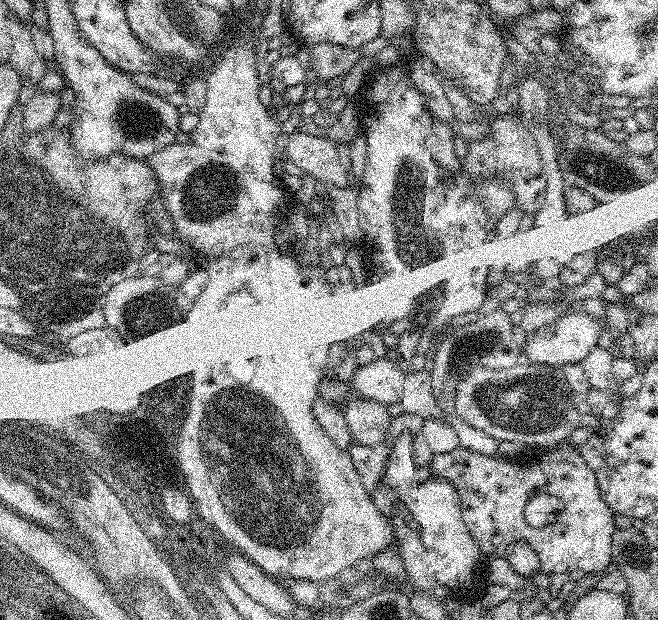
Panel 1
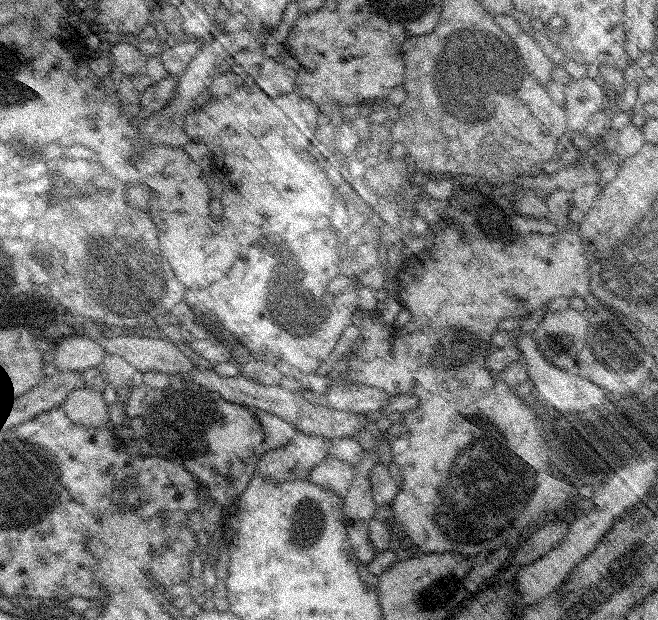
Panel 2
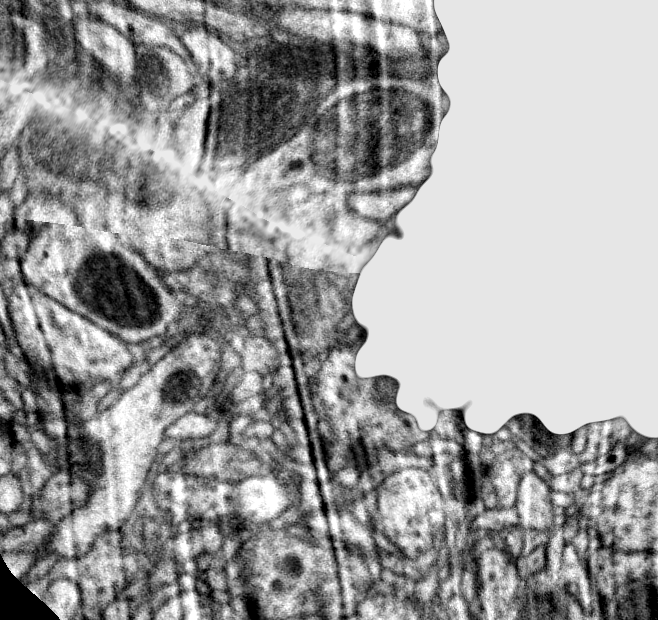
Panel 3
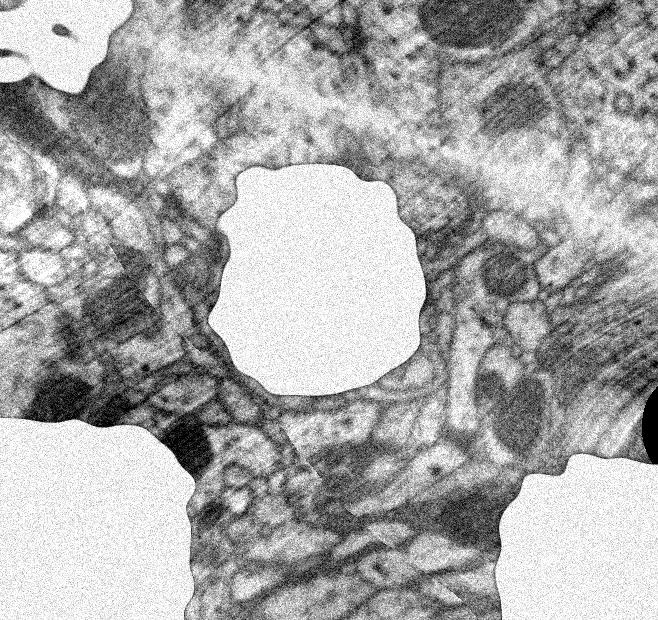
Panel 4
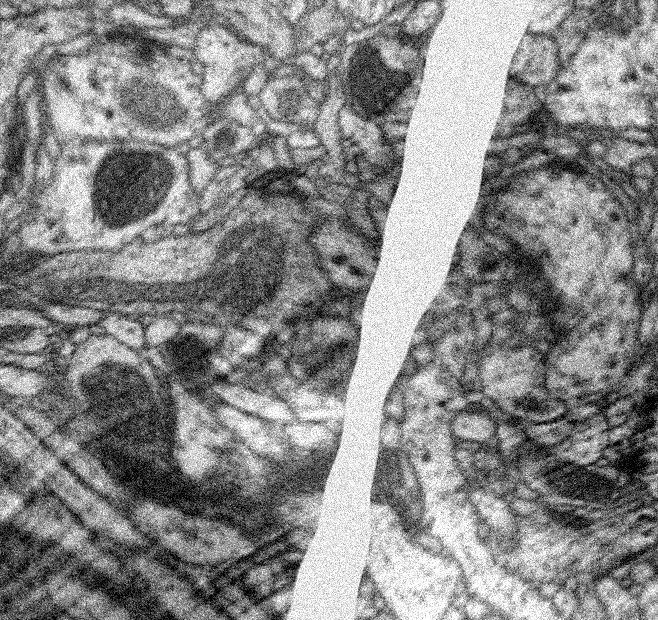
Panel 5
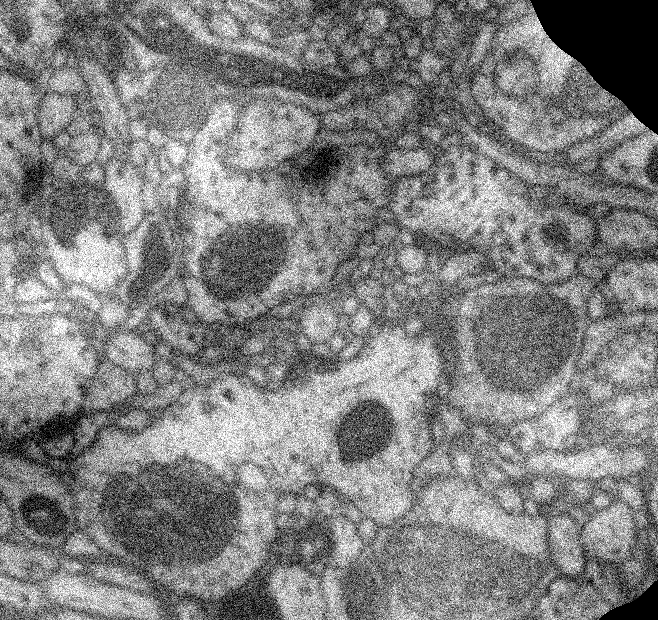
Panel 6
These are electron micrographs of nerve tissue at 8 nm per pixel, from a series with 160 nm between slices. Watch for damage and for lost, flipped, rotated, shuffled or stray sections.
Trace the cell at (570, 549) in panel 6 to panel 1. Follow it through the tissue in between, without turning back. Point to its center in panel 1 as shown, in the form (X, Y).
(0, 90)

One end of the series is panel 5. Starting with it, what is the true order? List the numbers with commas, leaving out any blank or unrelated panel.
5, 3, 1, 6, 2, 4

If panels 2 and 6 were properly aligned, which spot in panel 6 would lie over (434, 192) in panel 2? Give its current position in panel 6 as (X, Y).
(403, 355)

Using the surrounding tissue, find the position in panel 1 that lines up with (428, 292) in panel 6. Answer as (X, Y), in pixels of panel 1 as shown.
(269, 83)

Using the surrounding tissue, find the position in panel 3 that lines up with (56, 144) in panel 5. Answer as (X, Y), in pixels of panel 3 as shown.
(29, 268)

